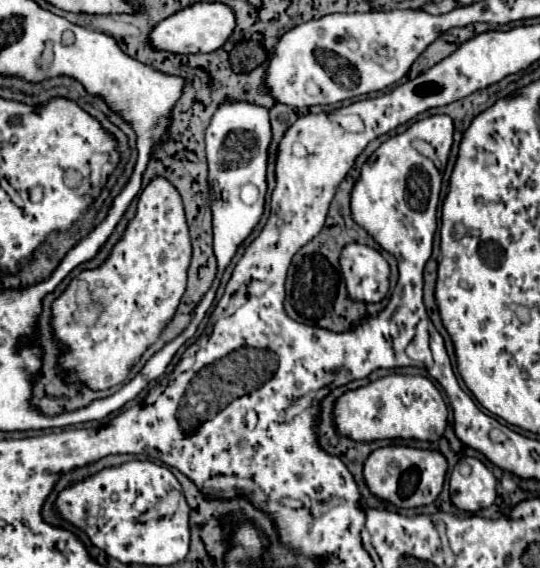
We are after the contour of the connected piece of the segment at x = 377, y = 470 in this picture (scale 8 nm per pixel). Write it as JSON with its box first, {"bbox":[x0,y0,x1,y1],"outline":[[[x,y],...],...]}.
{"bbox":[363,446,447,508],"outline":[[[383,446],[369,454],[363,474],[369,490],[381,500],[395,504],[397,508],[415,508],[431,504],[439,496],[447,474],[447,458],[439,450],[421,450],[413,446]]]}

